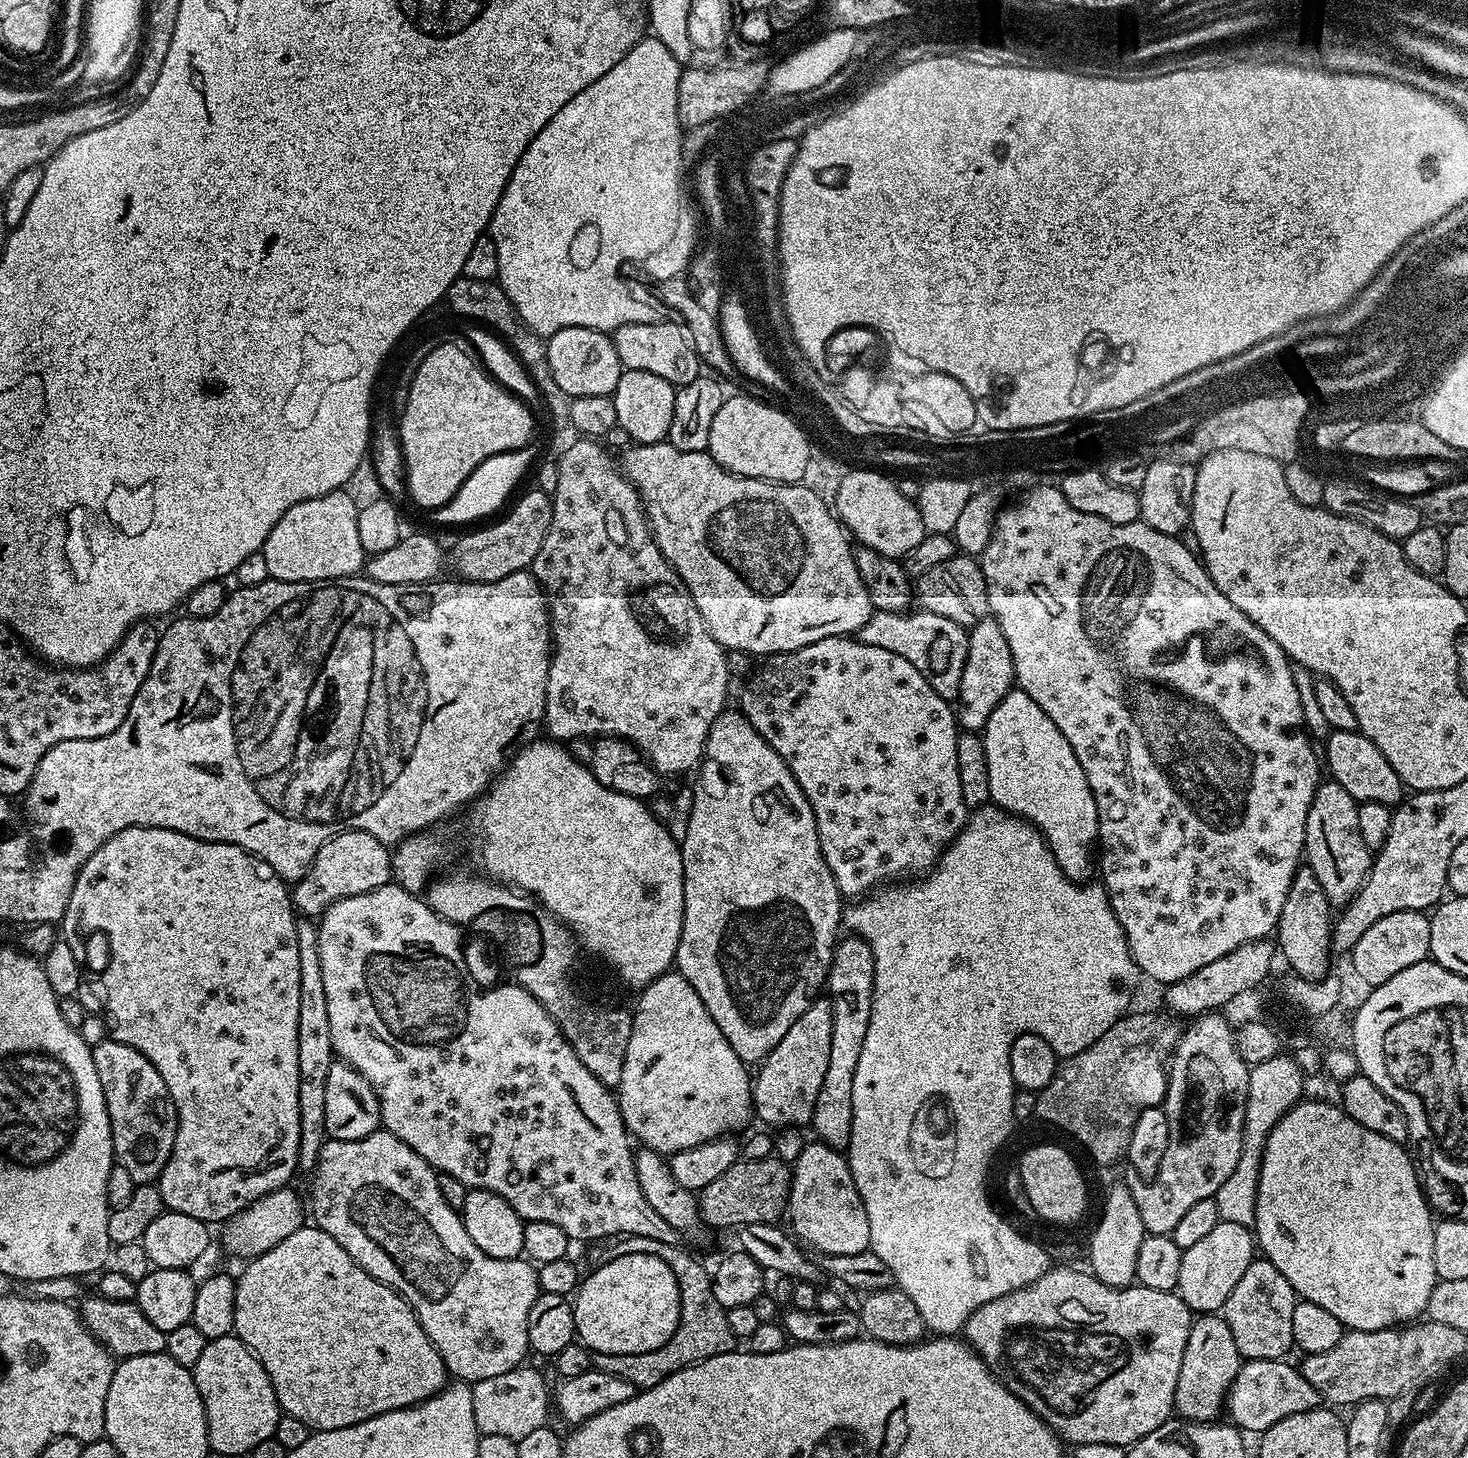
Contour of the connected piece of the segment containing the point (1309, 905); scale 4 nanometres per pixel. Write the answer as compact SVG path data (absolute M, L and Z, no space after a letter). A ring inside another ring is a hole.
M1307 866L1297 868L1274 933L1279 955L1281 952L1288 959L1295 975L1313 982L1323 981L1327 977L1324 975L1328 972L1328 952L1332 948L1333 927L1334 908L1328 903L1322 884L1318 882L1318 878L1314 878L1314 870Z

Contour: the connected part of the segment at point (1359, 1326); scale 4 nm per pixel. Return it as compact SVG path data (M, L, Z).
M1301 1099L1300 1103L1293 1106L1287 1114L1274 1126L1274 1130L1270 1130L1270 1134L1266 1138L1266 1146L1262 1154L1262 1162L1260 1163L1260 1173L1258 1174L1258 1194L1256 1195L1256 1223L1254 1225L1254 1240L1262 1251L1263 1259L1269 1260L1274 1266L1278 1266L1278 1270L1282 1270L1282 1275L1286 1277L1286 1282L1290 1282L1290 1286L1296 1292L1300 1300L1309 1300L1314 1302L1314 1306L1322 1306L1322 1310L1330 1310L1330 1314L1334 1314L1334 1318L1338 1318L1338 1322L1342 1322L1345 1329L1354 1332L1369 1332L1370 1330L1382 1330L1383 1328L1395 1328L1397 1326L1407 1325L1409 1322L1415 1321L1416 1316L1425 1311L1430 1302L1430 1294L1434 1290L1434 1286L1438 1283L1436 1279L1436 1271L1434 1270L1434 1217L1433 1209L1427 1200L1424 1199L1424 1190L1420 1187L1420 1177L1418 1175L1417 1165L1414 1163L1413 1157L1410 1155L1409 1149L1403 1143L1396 1143L1382 1134L1376 1134L1372 1130L1368 1130L1365 1126L1360 1126L1358 1122L1348 1117L1340 1106L1335 1103L1327 1104L1324 1100L1308 1100Z

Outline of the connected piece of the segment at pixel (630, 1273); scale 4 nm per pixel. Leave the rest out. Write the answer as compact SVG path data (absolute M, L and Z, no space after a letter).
M631 1252L591 1270L593 1272L589 1276L587 1273L583 1277L572 1306L576 1336L580 1344L592 1354L646 1354L670 1342L670 1334L674 1334L680 1321L680 1295L674 1270L670 1270L662 1258Z

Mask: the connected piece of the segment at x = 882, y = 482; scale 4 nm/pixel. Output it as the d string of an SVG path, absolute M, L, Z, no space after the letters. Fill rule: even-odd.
M856 466L848 471L834 497L834 512L863 547L881 552L883 556L902 558L914 550L926 534L922 514L916 509L915 500L905 498L902 490L898 490L896 480L882 473L868 466Z

